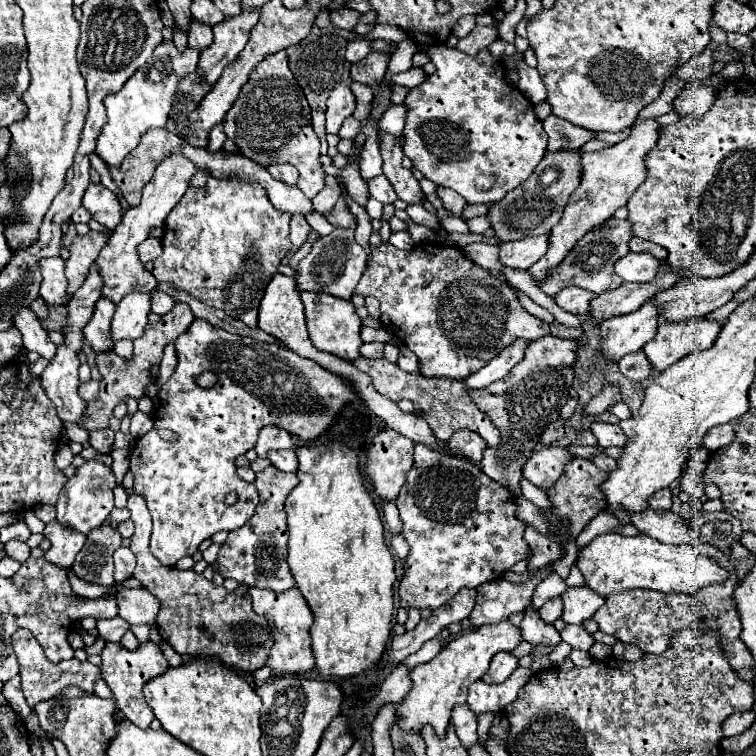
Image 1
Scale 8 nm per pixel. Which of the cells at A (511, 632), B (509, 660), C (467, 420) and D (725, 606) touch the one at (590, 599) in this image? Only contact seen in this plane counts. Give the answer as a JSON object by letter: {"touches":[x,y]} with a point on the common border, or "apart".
{"A":"apart","B":"apart","C":"apart","D":{"touches":[600,607]}}

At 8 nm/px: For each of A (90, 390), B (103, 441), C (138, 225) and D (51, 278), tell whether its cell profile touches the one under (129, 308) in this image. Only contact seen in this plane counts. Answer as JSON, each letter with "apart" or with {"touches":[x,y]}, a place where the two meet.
{"A":"apart","B":"apart","C":{"touches":[132,293]},"D":"apart"}

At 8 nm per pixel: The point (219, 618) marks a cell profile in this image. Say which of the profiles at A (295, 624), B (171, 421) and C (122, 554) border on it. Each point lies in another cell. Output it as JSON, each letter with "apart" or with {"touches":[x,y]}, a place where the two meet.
{"A":{"touches":[267,623]},"B":{"touches":[151,532]},"C":{"touches":[135,559]}}

